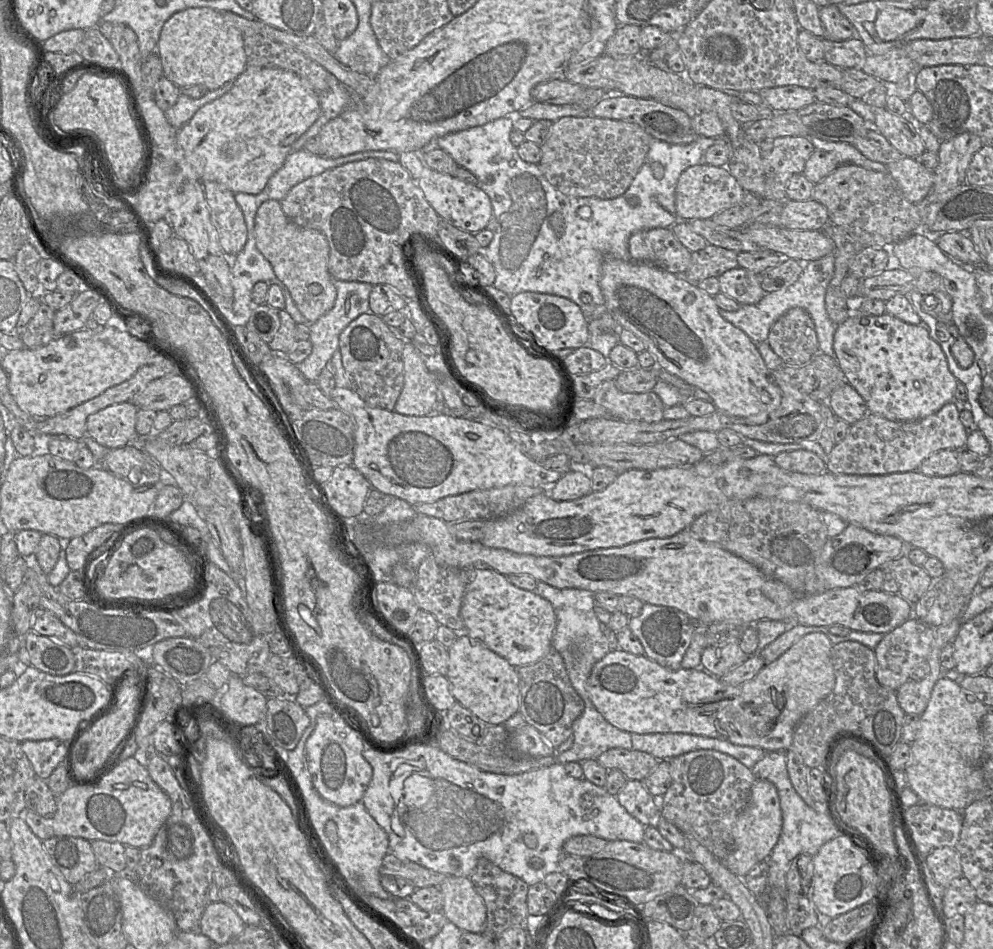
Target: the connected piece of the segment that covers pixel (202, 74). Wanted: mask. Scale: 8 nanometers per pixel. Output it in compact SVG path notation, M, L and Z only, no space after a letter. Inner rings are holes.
M189 8L173 14L163 25L156 52L162 64L163 76L180 89L205 86L215 90L228 81L235 81L246 69L243 34L229 24L222 13L211 8Z

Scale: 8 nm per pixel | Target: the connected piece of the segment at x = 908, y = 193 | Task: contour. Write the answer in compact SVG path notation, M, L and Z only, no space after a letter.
M902 157L886 166L902 195L909 202L917 204L931 191L934 171L926 169L914 158Z

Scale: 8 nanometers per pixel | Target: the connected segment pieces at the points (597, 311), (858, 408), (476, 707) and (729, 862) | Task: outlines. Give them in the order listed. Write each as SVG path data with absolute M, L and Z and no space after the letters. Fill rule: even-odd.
M501 117L496 120L490 121L484 125L472 127L466 130L459 132L454 132L447 134L445 136L439 137L435 140L434 145L441 148L447 152L458 164L458 166L464 167L469 170L472 174L475 175L478 182L477 185L489 196L492 208L493 215L497 221L497 227L494 231L493 239L490 244L483 249L483 255L490 261L493 265L496 273L496 278L493 283L493 286L509 296L514 296L521 292L536 292L536 293L545 293L556 295L560 297L567 298L577 304L582 312L586 315L587 326L589 321L597 319L602 313L606 312L604 305L604 297L600 289L599 281L601 278L601 269L603 261L606 257L614 257L625 262L632 261L631 255L628 249L628 241L632 234L638 231L650 230L654 228L672 228L672 226L679 220L676 216L676 202L675 202L675 192L678 179L680 175L688 168L702 163L705 152L708 148L713 146L717 142L717 138L708 138L708 137L699 137L696 141L688 145L677 145L670 144L667 142L654 140L649 148L644 164L641 169L635 176L629 188L624 194L612 199L600 199L597 197L569 197L564 195L562 192L558 191L554 186L552 186L547 179L544 177L541 172L538 164L528 163L521 159L518 154L518 149L515 147L510 140L510 133L514 129L514 123L509 117ZM654 162L659 162L664 167L664 176L662 179L655 179L651 165ZM630 197L637 197L639 199L639 204L635 207L632 207L628 203ZM581 206L589 206L592 210L592 216L590 219L585 220L578 216L577 210ZM541 270L540 276L536 277L536 271ZM587 292L592 296L592 304L584 304L580 301L580 293Z
M849 383L835 389L828 399L828 404L837 419L842 419L850 425L868 413L865 400Z
M465 632L458 634L455 642L448 649L448 653L446 677L450 682L451 693L458 703L487 725L503 725L518 713L520 690L517 668Z
M757 779L753 784L750 799L733 828L733 849L721 861L731 872L743 878L757 864L769 859L779 840L782 825L782 810L776 786L768 780Z

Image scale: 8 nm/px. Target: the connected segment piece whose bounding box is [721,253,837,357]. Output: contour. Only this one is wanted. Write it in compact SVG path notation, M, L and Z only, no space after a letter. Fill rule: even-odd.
M834 253L808 262L803 265L802 274L798 280L786 289L767 293L762 302L760 300L756 304L741 305L734 312L724 313L722 310L721 316L742 330L755 344L760 344L767 341L771 327L781 316L792 308L802 308L809 313L814 322L820 352L834 357L833 341L837 325L828 316L825 305L827 287L834 274L834 262Z

